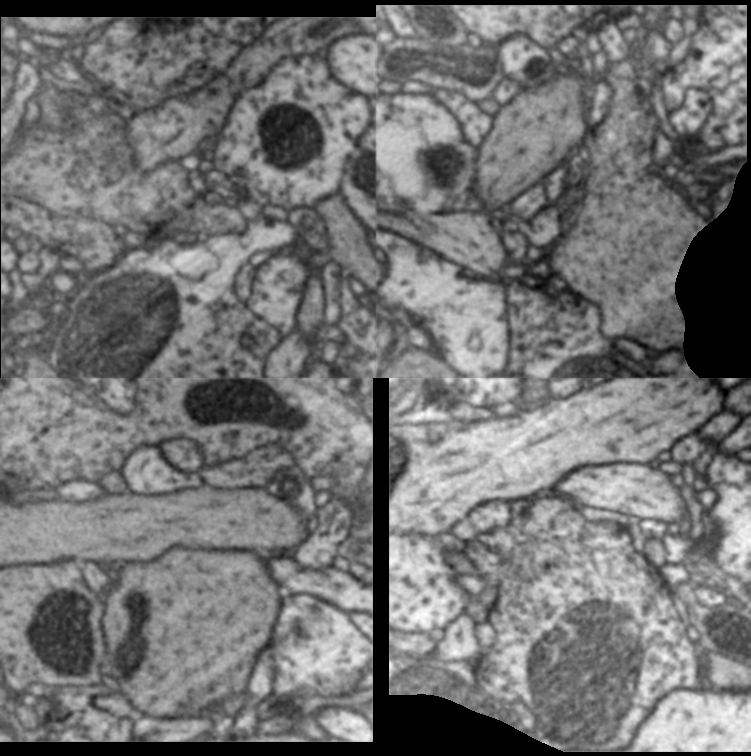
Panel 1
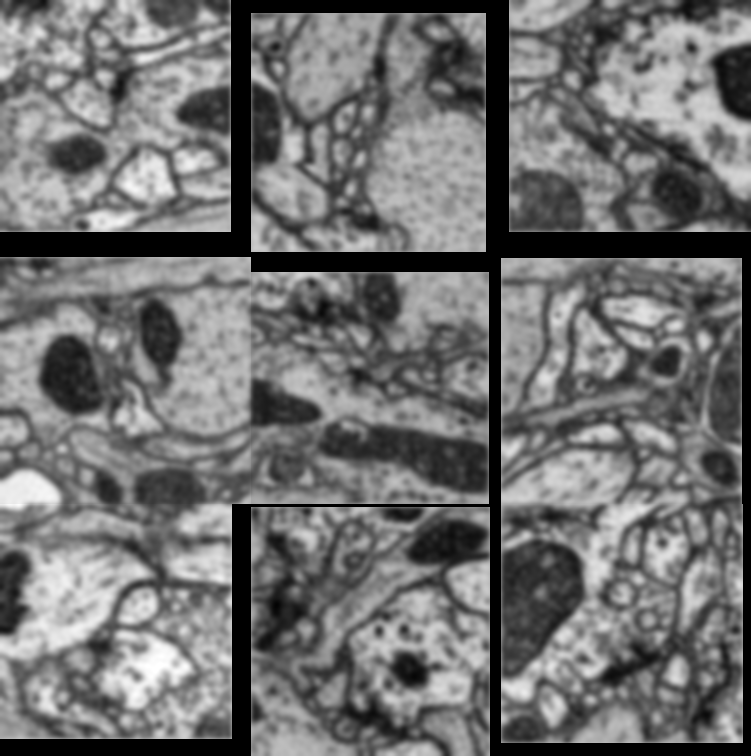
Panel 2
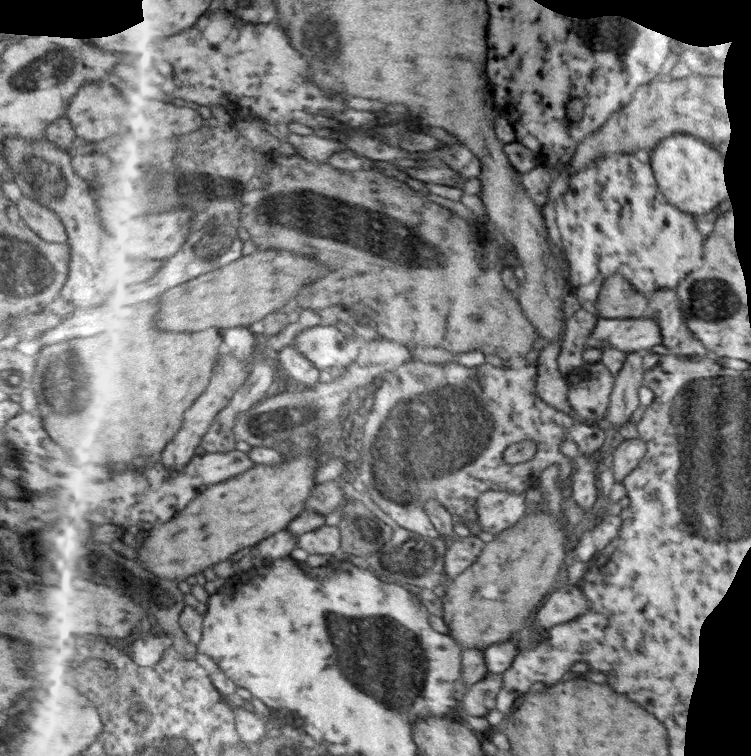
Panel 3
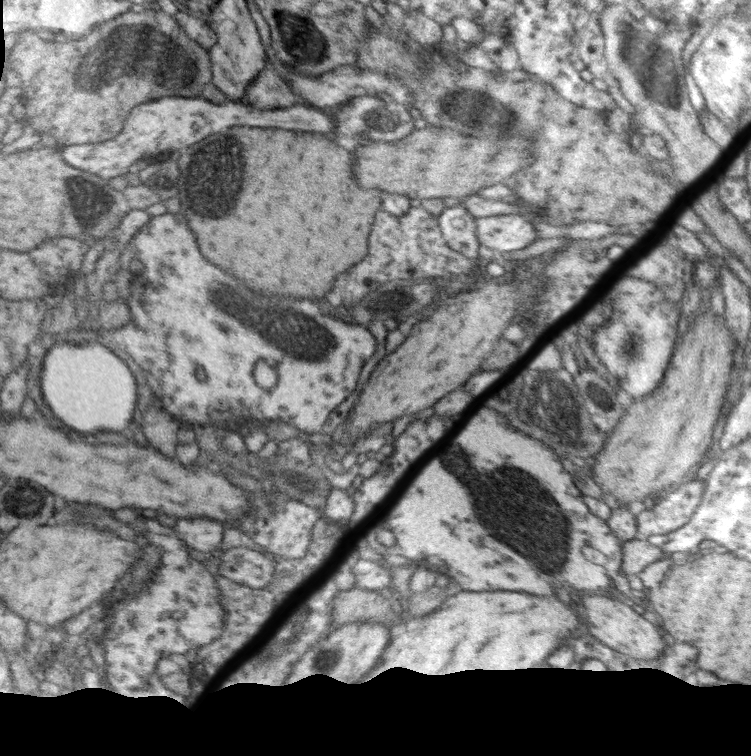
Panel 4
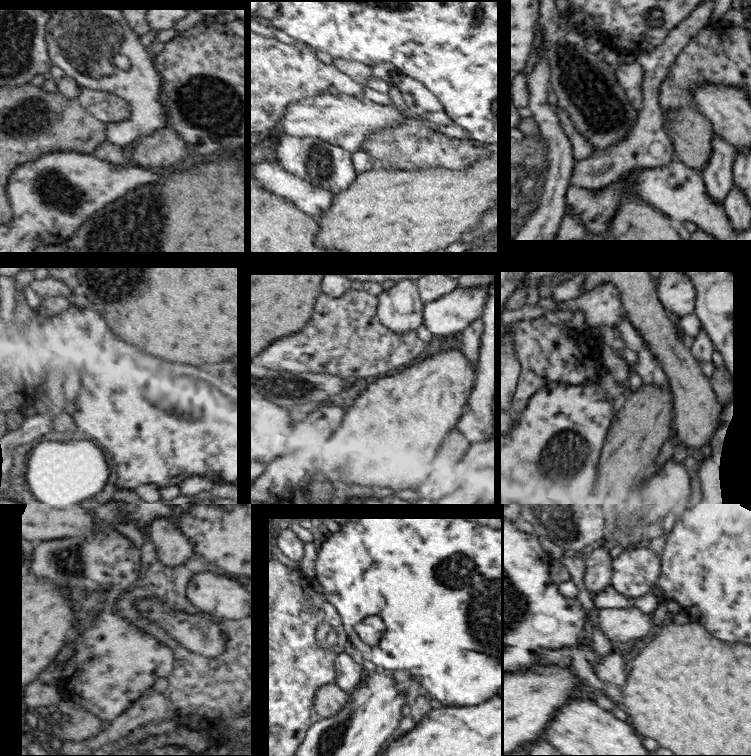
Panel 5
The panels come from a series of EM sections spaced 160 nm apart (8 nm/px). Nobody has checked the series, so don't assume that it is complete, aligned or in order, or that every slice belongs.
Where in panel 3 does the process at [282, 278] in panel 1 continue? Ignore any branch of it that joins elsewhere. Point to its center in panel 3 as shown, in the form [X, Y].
[590, 385]

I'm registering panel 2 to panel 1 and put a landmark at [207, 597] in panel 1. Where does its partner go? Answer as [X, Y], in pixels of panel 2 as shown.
[228, 332]

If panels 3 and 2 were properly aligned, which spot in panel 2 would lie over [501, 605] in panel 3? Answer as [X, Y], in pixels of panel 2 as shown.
[354, 42]

